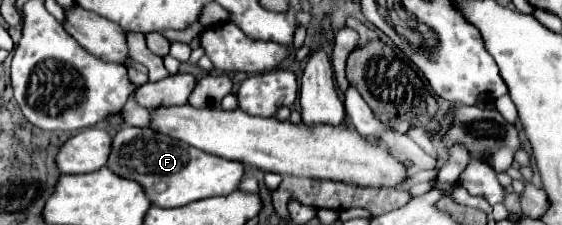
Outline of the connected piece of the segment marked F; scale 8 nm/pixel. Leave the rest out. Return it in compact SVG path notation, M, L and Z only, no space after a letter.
M121 127L113 137L111 155L107 167L119 177L137 181L147 199L157 207L183 207L191 201L199 201L215 195L229 195L237 189L243 177L243 163L223 159L201 149L195 149L179 139L163 135L147 127Z

